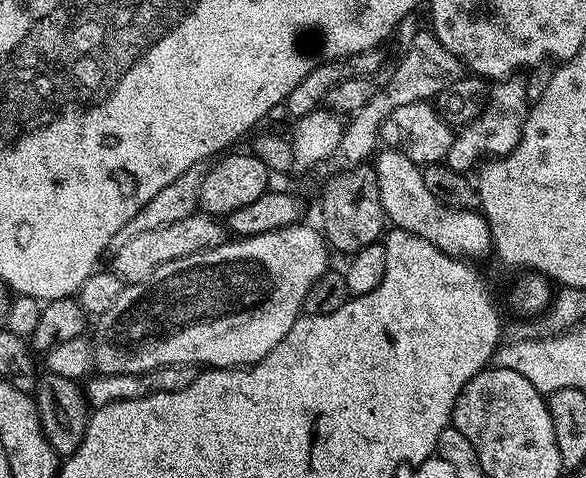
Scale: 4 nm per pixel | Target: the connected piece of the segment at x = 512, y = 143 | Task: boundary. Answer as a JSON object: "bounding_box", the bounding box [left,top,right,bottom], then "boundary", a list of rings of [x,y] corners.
{"bounding_box":[444,74,531,174],"boundary":[[[515,74],[507,76],[504,80],[493,81],[489,85],[489,96],[482,112],[474,120],[462,124],[457,129],[451,148],[444,159],[446,167],[470,174],[483,162],[507,156],[512,150],[516,150],[522,137],[524,122],[530,113],[531,103],[525,79],[521,75]]]}

